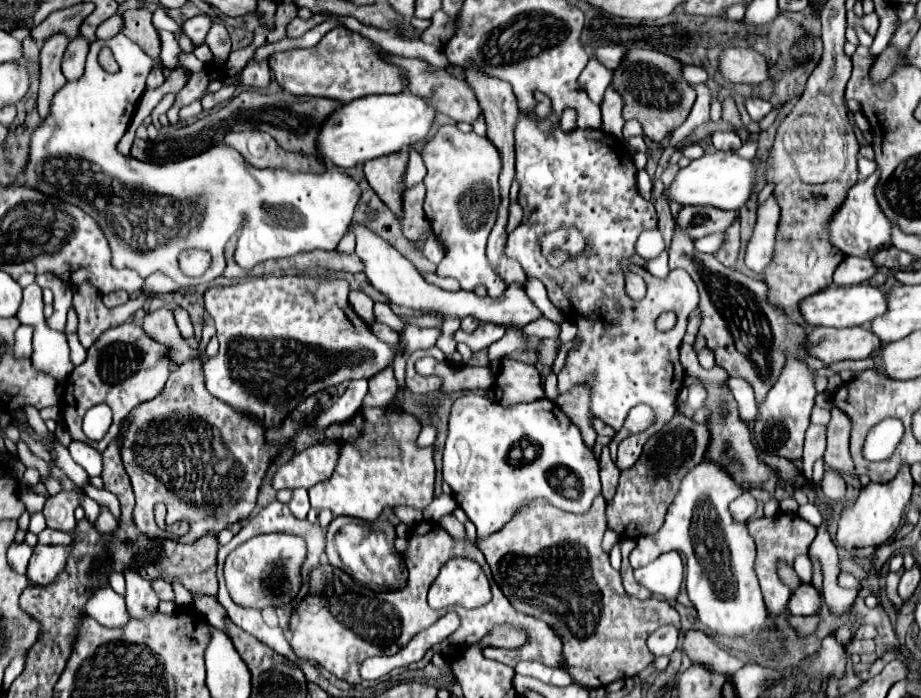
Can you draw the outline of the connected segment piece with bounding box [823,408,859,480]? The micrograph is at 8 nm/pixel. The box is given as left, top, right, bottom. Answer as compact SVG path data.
M835 408L831 412L831 422L827 426L827 450L825 450L823 460L829 468L859 480L855 472L855 464L849 454L849 432L851 432L849 416Z

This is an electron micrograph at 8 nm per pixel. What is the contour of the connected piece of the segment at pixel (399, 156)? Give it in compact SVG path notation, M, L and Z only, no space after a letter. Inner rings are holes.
M407 150L381 156L379 160L369 160L363 166L369 186L377 196L401 218L401 192L403 192L403 172L407 166Z

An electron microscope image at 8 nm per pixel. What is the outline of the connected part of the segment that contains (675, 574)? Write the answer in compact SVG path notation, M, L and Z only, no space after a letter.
M667 552L649 562L643 568L635 570L635 580L643 584L653 594L675 598L683 582L683 560L679 552Z

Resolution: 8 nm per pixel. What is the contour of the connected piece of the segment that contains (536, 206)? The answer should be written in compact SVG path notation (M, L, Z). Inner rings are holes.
M519 116L515 124L515 152L517 152L517 162L515 162L515 178L521 184L519 190L519 202L523 206L523 220L519 228L515 228L509 238L507 238L507 256L515 258L521 262L523 270L527 276L537 276L549 294L549 300L565 314L567 320L575 322L579 332L577 340L581 342L575 350L571 350L571 356L567 358L565 368L559 372L559 382L557 388L559 392L569 392L577 384L585 384L591 388L591 412L603 420L607 426L621 430L629 410L637 404L647 404L655 412L655 424L631 437L623 440L618 449L623 447L623 452L617 456L617 466L621 470L631 468L637 458L641 456L641 450L645 442L655 436L675 414L677 414L677 396L685 380L683 366L679 364L679 346L687 328L687 316L697 308L699 304L699 294L697 286L691 280L691 276L683 270L673 270L665 280L655 278L641 266L631 266L631 272L643 276L647 284L647 294L643 300L631 300L625 292L625 276L619 270L619 260L635 254L635 242L639 234L647 228L657 226L657 214L653 208L653 202L645 200L637 192L637 168L633 164L633 156L629 154L625 142L621 150L621 142L615 136L607 136L603 130L581 130L575 128L573 132L563 132L559 124L551 128L551 132L539 132L539 126L533 118L529 116ZM563 224L575 224L583 236L589 240L589 250L595 252L597 256L591 258L581 258L577 262L565 264L561 268L551 268L547 260L541 256L539 248L539 236L555 230ZM615 304L621 304L621 312L615 310ZM663 312L675 312L677 314L677 324L669 332L659 332L655 328L655 320Z

